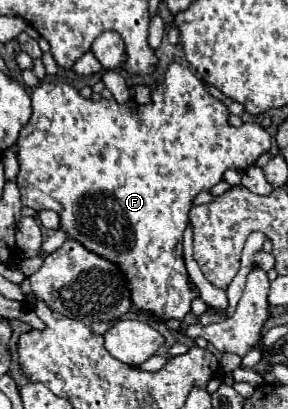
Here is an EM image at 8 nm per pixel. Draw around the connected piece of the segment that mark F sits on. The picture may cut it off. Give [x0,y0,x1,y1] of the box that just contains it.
[16,64,272,320]

